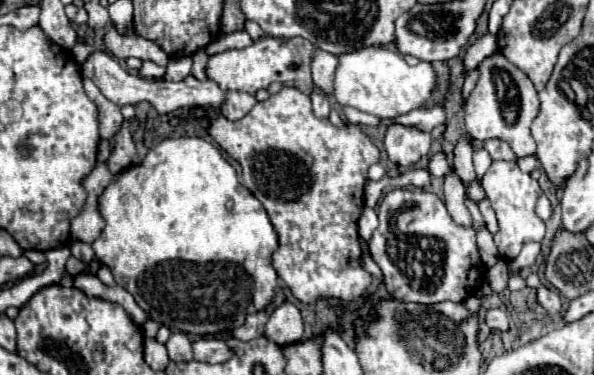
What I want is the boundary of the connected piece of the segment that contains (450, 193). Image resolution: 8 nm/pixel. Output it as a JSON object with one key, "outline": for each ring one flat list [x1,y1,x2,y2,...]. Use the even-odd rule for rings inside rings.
{"outline":[[455,172,445,178,445,206,455,224,463,228,471,226,471,212,465,206,465,186]]}

